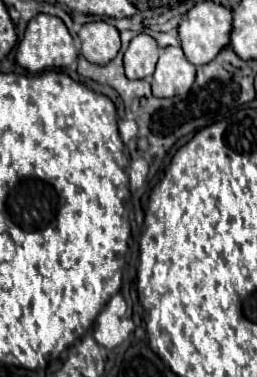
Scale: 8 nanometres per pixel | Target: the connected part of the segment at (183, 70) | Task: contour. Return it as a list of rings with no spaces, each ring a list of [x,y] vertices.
[[[179,46],[161,50],[157,70],[153,74],[153,96],[187,98],[195,80],[195,66],[185,58]]]

